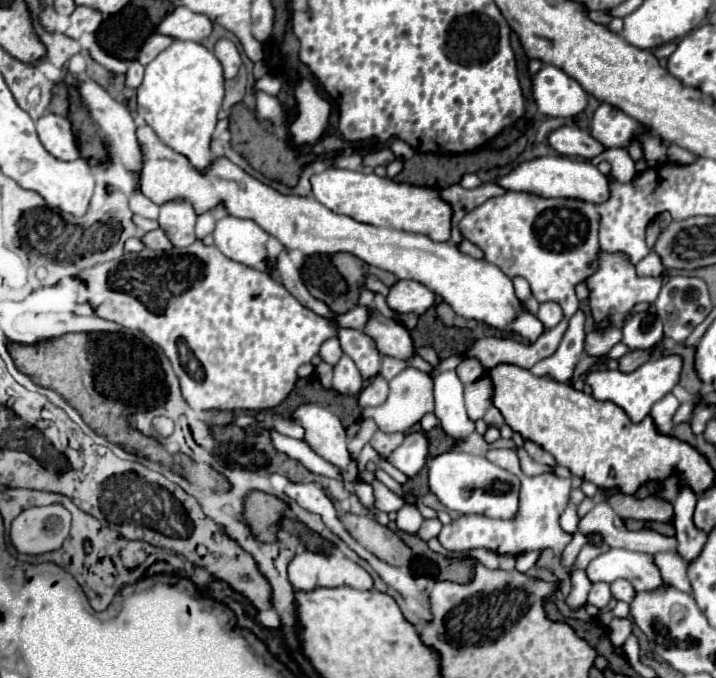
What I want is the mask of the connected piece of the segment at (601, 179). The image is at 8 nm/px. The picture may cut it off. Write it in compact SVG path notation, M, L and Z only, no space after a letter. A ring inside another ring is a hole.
M538 157L532 161L526 161L512 169L510 175L500 177L496 183L502 185L508 191L530 191L542 197L570 197L570 199L582 199L590 203L602 203L608 199L608 175L602 175L596 165L572 159L572 157Z

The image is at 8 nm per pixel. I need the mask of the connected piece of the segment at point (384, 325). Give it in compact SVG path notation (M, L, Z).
M376 309L370 311L370 321L366 323L364 333L376 341L376 347L382 355L390 355L402 361L416 357L416 347L408 329L394 319L386 319Z

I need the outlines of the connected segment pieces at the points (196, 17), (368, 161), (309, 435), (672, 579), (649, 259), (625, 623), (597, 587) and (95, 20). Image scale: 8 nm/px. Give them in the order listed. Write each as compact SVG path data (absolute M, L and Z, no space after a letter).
M178 7L158 25L158 33L170 35L174 39L202 41L212 33L212 21L202 13L194 13L186 7Z
M386 147L386 149L380 149L376 153L370 153L364 157L364 165L370 165L370 167L376 167L376 165L388 165L390 161L394 161L394 153Z
M302 405L302 407L298 407L298 409L292 413L292 419L294 419L294 421L300 421L302 427L306 429L304 441L306 441L322 459L326 459L328 463L332 463L334 467L340 469L344 489L346 489L348 493L356 495L356 497L360 499L360 503L362 503L370 513L378 513L378 509L376 509L376 505L374 505L374 489L372 489L370 483L366 483L366 481L360 479L358 461L348 453L346 431L344 431L340 419L338 419L334 413L330 413L328 409L320 407L320 405Z
M656 553L654 563L658 565L658 569L668 585L692 595L690 581L686 577L686 561L678 553Z
M656 253L646 255L646 257L636 265L636 273L638 273L640 277L644 277L644 275L660 275L662 271L664 271L664 267L662 267L662 261L660 261L660 257L658 257Z
M612 617L612 621L610 621L610 641L616 647L616 651L622 651L622 645L630 637L630 633L632 633L632 621L630 619Z
M594 583L592 585L592 591L588 595L588 603L596 605L598 609L604 609L604 607L608 607L610 599L612 599L610 597L610 585L606 585L606 583Z
M76 7L76 11L70 15L70 27L66 29L66 35L78 39L82 33L96 31L100 23L102 23L102 13L98 13L92 7Z

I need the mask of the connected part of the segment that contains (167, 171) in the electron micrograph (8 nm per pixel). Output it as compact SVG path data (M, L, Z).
M148 125L138 127L136 133L144 157L140 187L142 193L150 197L156 205L172 199L184 199L194 205L196 213L204 213L208 209L214 209L218 201L224 201L230 215L256 221L286 249L298 249L306 255L334 255L338 251L352 253L372 267L394 273L398 279L414 279L426 285L436 295L440 295L458 315L482 321L500 331L514 331L530 343L534 343L546 331L536 315L522 309L522 301L516 297L512 279L506 277L506 273L502 273L496 265L490 265L484 259L466 257L456 245L436 243L426 235L366 225L354 221L348 215L338 215L326 209L320 201L312 197L280 195L278 191L250 177L246 171L242 171L238 165L224 157L216 159L206 175L200 175L186 157L164 145Z

